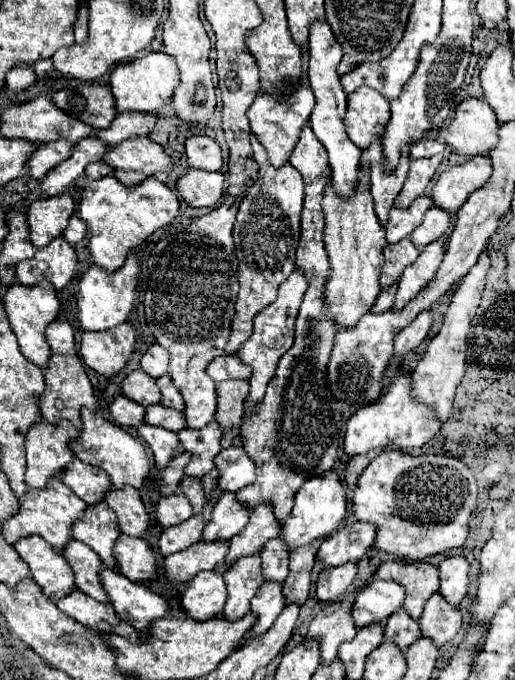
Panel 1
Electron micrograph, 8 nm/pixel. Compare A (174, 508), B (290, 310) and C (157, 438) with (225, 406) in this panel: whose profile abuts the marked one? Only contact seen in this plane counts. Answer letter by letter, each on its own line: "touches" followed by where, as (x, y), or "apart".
A: apart
B: touches (248, 393)
C: apart

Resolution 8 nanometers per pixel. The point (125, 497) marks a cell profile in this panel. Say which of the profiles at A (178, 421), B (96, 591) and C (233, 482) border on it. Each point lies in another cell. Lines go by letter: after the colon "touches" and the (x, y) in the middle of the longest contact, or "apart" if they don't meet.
A: apart
B: apart
C: apart

